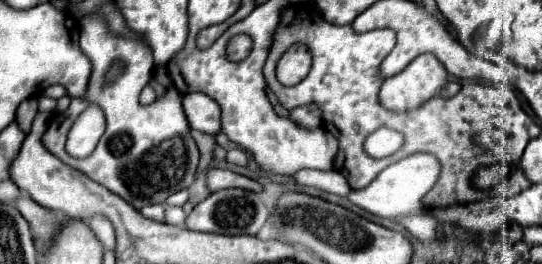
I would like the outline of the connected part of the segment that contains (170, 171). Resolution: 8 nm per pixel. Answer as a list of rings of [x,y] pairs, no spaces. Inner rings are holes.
[[[85,18],[81,22],[81,50],[93,66],[87,92],[83,98],[71,98],[67,112],[53,115],[53,121],[41,138],[43,146],[61,162],[81,170],[91,180],[103,184],[107,190],[121,196],[137,210],[147,204],[159,204],[177,190],[189,188],[193,184],[195,168],[199,164],[199,150],[193,138],[189,136],[189,126],[181,106],[183,96],[177,88],[171,86],[167,88],[165,96],[153,102],[151,106],[141,106],[137,102],[137,94],[141,94],[141,90],[147,86],[147,80],[151,78],[151,48],[139,40],[127,40],[109,34],[105,22],[99,18]],[[115,60],[125,62],[125,70],[115,82],[105,84],[105,72]],[[89,104],[97,104],[105,112],[107,128],[95,150],[87,158],[77,160],[67,156],[63,146],[71,124]]]

